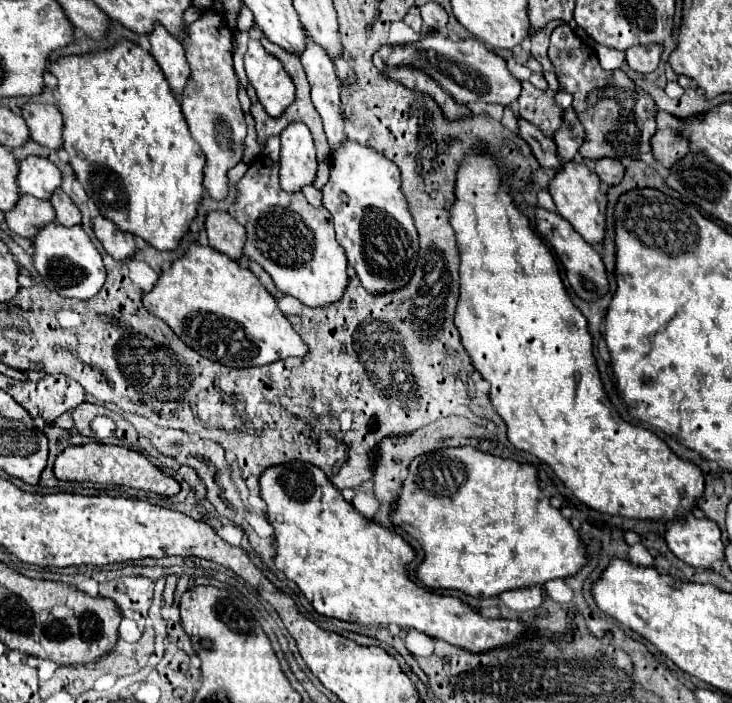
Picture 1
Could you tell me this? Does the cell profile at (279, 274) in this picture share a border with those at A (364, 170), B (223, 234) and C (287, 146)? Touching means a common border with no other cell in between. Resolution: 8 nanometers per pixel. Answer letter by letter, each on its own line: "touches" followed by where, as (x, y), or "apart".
A: touches (336, 238)
B: touches (243, 226)
C: touches (280, 184)

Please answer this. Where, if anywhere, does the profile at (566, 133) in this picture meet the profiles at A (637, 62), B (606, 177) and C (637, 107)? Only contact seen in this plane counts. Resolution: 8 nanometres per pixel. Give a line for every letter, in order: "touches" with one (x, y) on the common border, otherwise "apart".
A: apart
B: apart
C: touches (581, 126)

